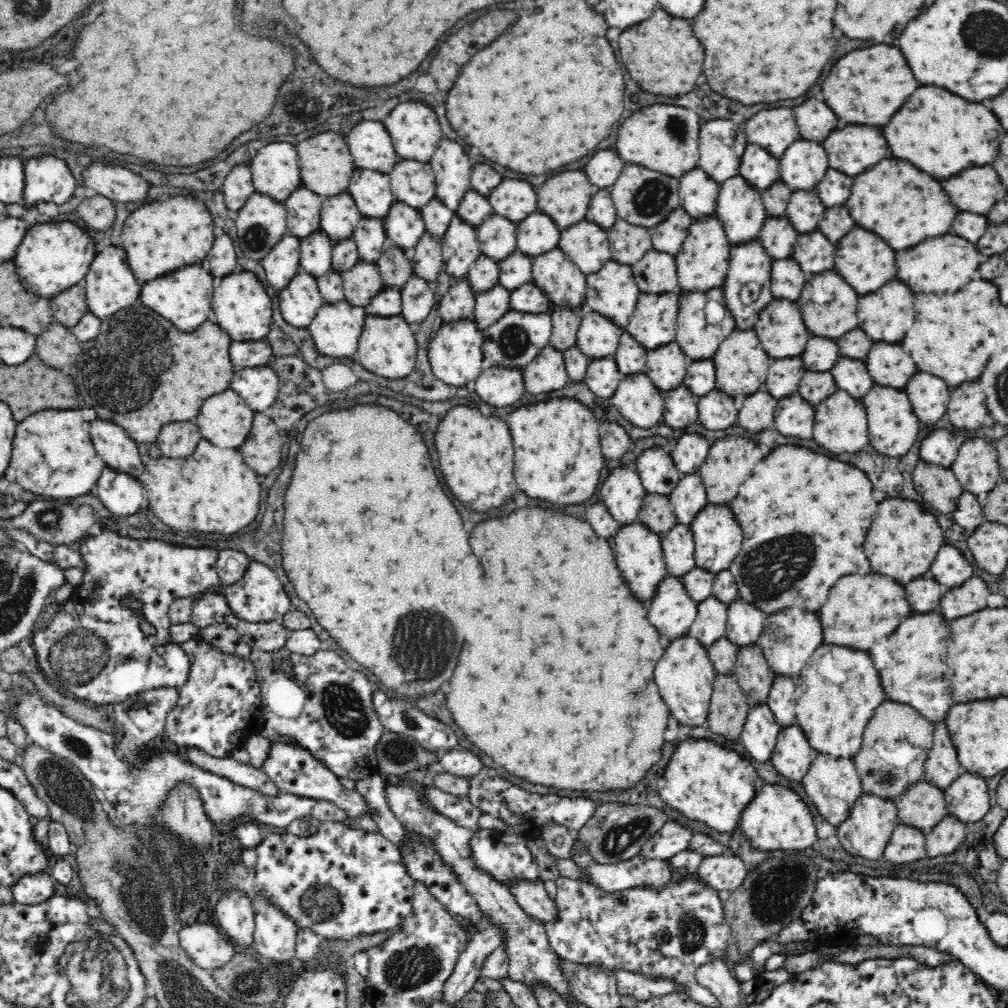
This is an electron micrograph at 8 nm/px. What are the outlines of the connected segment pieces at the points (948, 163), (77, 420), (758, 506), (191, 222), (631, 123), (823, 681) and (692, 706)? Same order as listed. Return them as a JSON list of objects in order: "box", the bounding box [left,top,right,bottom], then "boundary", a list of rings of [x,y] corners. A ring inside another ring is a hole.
[{"box":[884,88,1002,180],"boundary":[[[918,88],[904,108],[884,126],[884,136],[892,150],[892,156],[908,160],[918,170],[930,174],[936,180],[960,174],[966,168],[980,168],[992,164],[998,156],[1002,142],[1000,122],[982,104],[968,104],[960,96],[942,88]]]},{"box":[11,410,106,498],"boundary":[[[58,410],[58,412],[36,412],[22,424],[18,424],[14,452],[11,456],[16,478],[44,478],[40,480],[16,480],[24,490],[48,496],[48,498],[78,498],[88,494],[102,476],[106,464],[98,458],[90,440],[90,422],[84,420],[80,410]]]},{"box":[729,446,878,615],"boundary":[[[780,446],[776,448],[766,460],[762,460],[758,466],[756,466],[756,472],[746,480],[744,488],[740,488],[736,500],[732,500],[730,504],[730,510],[734,512],[736,520],[740,522],[743,534],[743,542],[741,550],[736,556],[734,563],[730,566],[729,571],[733,574],[735,578],[735,583],[737,584],[737,589],[739,592],[739,600],[747,602],[756,608],[759,608],[766,615],[776,614],[776,612],[782,612],[786,608],[792,606],[800,606],[800,610],[804,612],[818,612],[822,608],[822,604],[826,602],[832,586],[838,582],[838,578],[842,576],[852,576],[852,574],[860,574],[860,576],[866,576],[872,572],[872,566],[870,562],[866,560],[866,554],[864,554],[864,540],[866,540],[866,532],[870,528],[866,526],[872,526],[872,520],[876,516],[876,510],[878,510],[878,502],[874,502],[872,498],[872,482],[866,478],[864,472],[860,472],[858,468],[852,468],[844,462],[836,462],[836,460],[830,460],[822,454],[814,454],[806,448],[796,448],[796,446]],[[800,542],[802,542],[802,560],[788,560],[794,552],[800,550]]]},{"box":[122,196,215,282],"boundary":[[[178,196],[170,202],[142,206],[126,220],[126,234],[122,236],[126,260],[134,272],[133,275],[140,282],[148,282],[172,274],[184,264],[200,264],[202,260],[206,260],[215,238],[215,234],[212,234],[212,220],[208,209],[192,198]]]},{"box":[614,104,698,178],"boundary":[[[654,104],[632,114],[618,130],[614,144],[624,162],[660,172],[663,176],[682,178],[686,172],[698,167],[698,116],[682,106]]]},{"box":[793,646,886,760],"boundary":[[[822,646],[820,652],[812,656],[812,664],[808,664],[804,676],[800,672],[800,676],[793,681],[796,687],[795,725],[801,728],[809,745],[817,754],[828,755],[832,759],[853,760],[862,748],[862,736],[870,718],[886,700],[870,656],[850,648]],[[848,670],[858,670],[858,674],[848,674]]]},{"box":[654,636,717,728],"boundary":[[[684,636],[672,640],[665,645],[665,652],[656,666],[654,680],[658,684],[658,692],[670,714],[682,726],[696,728],[707,724],[708,712],[712,698],[712,690],[717,672],[707,654],[706,647],[702,646],[695,638]]]}]

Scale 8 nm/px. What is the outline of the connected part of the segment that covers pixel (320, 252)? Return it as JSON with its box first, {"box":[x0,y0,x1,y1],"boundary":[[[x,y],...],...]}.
{"box":[300,230,333,279],"boundary":[[[322,230],[314,232],[308,238],[300,239],[300,271],[318,279],[333,270],[332,248],[330,237]]]}

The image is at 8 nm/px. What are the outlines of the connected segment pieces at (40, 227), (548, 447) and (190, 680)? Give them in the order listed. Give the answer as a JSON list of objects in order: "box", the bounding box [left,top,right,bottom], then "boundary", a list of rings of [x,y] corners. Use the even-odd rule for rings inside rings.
[{"box":[12,221,96,299],"boundary":[[[72,221],[40,223],[28,228],[12,258],[18,283],[40,299],[52,299],[84,280],[90,262],[96,256],[92,238]]]},{"box":[506,397,604,506],"boundary":[[[568,397],[526,406],[512,412],[506,422],[516,452],[516,484],[528,498],[554,506],[576,506],[594,496],[604,462],[598,444],[596,418],[583,401]]]},{"box":[164,638,262,757],"boundary":[[[194,638],[179,644],[188,655],[189,671],[185,681],[177,688],[177,699],[166,715],[164,735],[177,745],[196,746],[216,757],[226,757],[230,750],[244,745],[253,733],[252,726],[262,718],[261,688],[250,660],[230,656],[214,648],[204,639]]]}]

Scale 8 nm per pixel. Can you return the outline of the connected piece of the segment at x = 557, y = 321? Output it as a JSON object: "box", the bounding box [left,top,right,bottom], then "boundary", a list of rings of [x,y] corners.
{"box":[549,309,581,354],"boundary":[[[564,309],[551,310],[549,313],[553,322],[549,346],[563,354],[576,345],[581,314],[564,311]]]}

